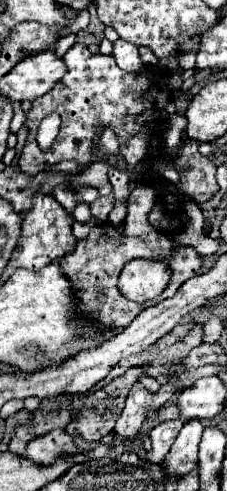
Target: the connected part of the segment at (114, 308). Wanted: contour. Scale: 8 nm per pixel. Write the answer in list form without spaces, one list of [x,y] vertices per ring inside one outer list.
[[[138,185],[128,197],[128,215],[120,227],[114,227],[110,223],[94,225],[90,235],[86,239],[80,239],[76,243],[76,249],[72,253],[68,253],[68,257],[60,257],[60,261],[58,261],[62,267],[62,273],[72,281],[76,297],[80,299],[80,309],[86,311],[88,317],[100,321],[102,325],[110,325],[116,331],[122,331],[124,327],[128,327],[132,323],[132,319],[148,307],[144,303],[128,301],[118,291],[118,275],[130,259],[160,257],[158,260],[168,261],[172,269],[172,277],[166,289],[157,298],[152,299],[157,300],[156,304],[173,297],[186,279],[198,275],[200,267],[202,267],[202,257],[192,247],[176,247],[162,231],[158,231],[156,227],[152,227],[148,223],[148,213],[154,207],[154,203],[156,203],[154,189]]]

